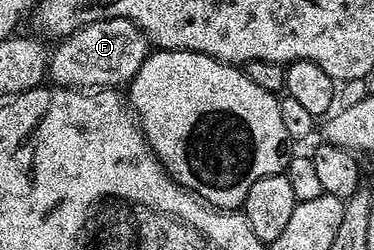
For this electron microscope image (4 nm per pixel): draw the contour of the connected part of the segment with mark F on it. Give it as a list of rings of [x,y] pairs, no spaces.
[[[105,18],[101,22],[90,22],[87,26],[82,26],[80,30],[75,30],[73,33],[67,35],[66,38],[62,39],[58,43],[59,46],[56,50],[52,49],[49,54],[49,78],[55,82],[54,85],[59,88],[115,88],[118,87],[118,82],[123,82],[123,84],[130,83],[131,77],[134,76],[141,64],[147,59],[149,53],[149,43],[143,34],[140,33],[139,29],[131,22],[125,20],[124,18]]]

